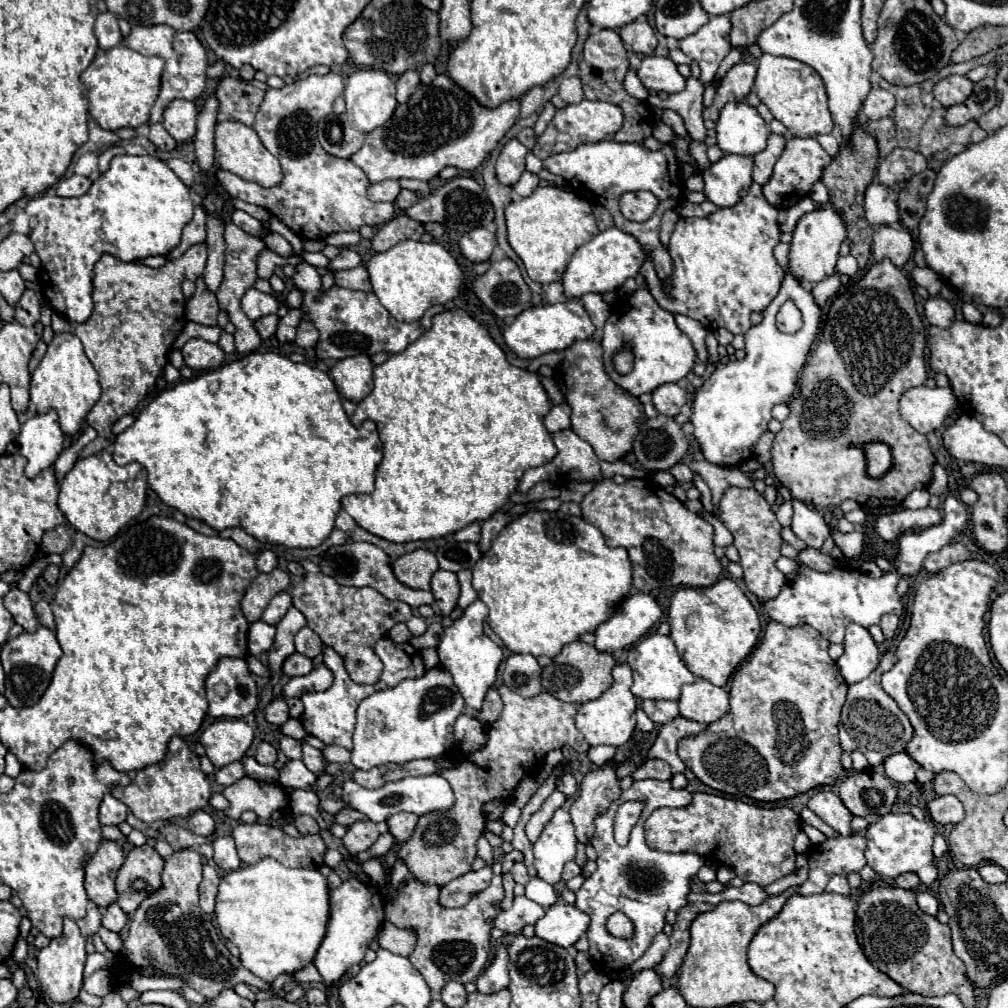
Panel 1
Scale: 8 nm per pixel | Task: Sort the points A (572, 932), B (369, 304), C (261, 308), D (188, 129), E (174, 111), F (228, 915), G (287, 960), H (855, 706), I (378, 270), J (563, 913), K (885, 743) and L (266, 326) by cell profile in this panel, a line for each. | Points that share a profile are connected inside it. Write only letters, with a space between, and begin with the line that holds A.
A J
B
C
D E
F G
H K
I
L

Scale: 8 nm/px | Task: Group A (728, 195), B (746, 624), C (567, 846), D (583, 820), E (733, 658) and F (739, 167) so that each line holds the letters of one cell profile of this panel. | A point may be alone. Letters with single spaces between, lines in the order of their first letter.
A F
B E
C
D

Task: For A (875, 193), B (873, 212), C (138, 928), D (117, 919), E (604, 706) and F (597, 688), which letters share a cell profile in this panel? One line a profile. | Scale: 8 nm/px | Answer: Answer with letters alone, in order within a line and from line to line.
A B
C
D
E
F

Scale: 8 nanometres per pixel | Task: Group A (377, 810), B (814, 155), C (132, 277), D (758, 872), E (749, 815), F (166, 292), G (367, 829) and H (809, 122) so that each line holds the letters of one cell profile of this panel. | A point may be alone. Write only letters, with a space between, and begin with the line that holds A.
A
B
C F
D E
G
H

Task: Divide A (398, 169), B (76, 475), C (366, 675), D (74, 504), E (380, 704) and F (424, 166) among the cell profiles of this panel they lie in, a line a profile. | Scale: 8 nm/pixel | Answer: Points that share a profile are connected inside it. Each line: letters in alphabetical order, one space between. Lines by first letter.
A F
B D
C
E

